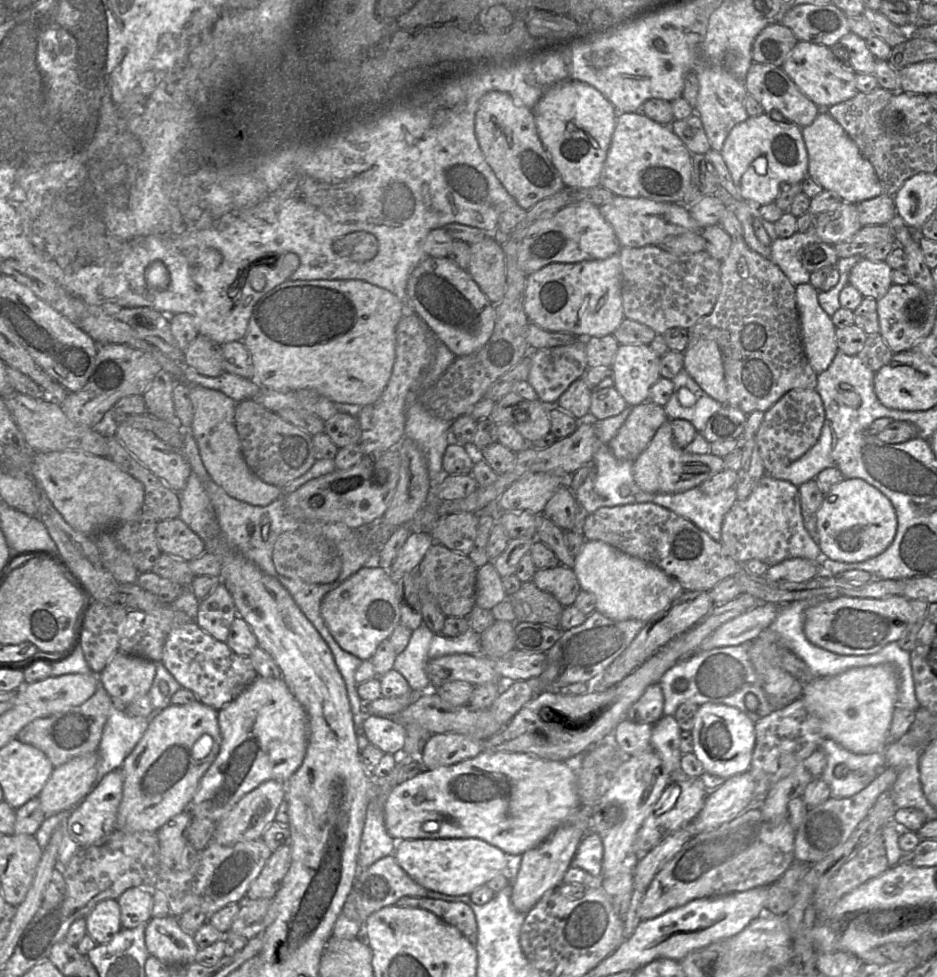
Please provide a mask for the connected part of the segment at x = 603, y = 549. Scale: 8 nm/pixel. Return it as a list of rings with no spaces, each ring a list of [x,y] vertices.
[[[586,540],[573,567],[581,590],[595,597],[596,611],[613,620],[648,622],[666,609],[684,590],[680,583],[657,566],[599,540]]]

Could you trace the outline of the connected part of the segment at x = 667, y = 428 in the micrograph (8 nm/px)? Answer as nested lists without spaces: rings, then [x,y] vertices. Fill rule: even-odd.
[[[671,420],[657,430],[647,448],[634,461],[632,474],[637,486],[648,493],[678,493],[698,487],[703,481],[725,469],[722,457],[709,454],[690,454],[676,446]]]

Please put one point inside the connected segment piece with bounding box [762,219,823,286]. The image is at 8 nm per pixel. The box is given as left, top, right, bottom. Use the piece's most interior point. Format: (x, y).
(785, 252)

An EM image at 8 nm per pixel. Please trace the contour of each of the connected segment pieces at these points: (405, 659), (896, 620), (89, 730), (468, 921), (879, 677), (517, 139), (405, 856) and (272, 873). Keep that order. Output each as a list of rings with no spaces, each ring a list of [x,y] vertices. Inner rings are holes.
[[[422,622],[412,632],[407,647],[396,656],[393,670],[401,674],[408,682],[411,690],[427,692],[432,690],[425,666],[430,659],[428,650],[435,634]]]
[[[841,596],[823,601],[805,611],[804,635],[811,644],[836,654],[875,654],[904,634],[911,615],[910,601],[905,596],[880,599]]]
[[[100,685],[95,693],[83,704],[31,721],[21,729],[17,739],[43,751],[54,768],[73,758],[98,752],[112,703],[112,697]]]
[[[428,897],[400,898],[396,904],[404,908],[421,908],[434,913],[444,922],[457,928],[473,945],[477,940],[477,924],[471,908],[462,902],[447,902]]]
[[[892,664],[851,668],[838,675],[816,677],[803,686],[806,708],[819,718],[824,737],[856,754],[883,751],[899,687],[899,672]]]
[[[490,91],[481,98],[475,115],[475,135],[495,176],[524,210],[529,210],[542,199],[565,187],[540,140],[533,110],[509,94]]]
[[[478,838],[400,840],[393,856],[415,882],[449,896],[470,895],[495,876],[508,872],[510,864],[503,851]]]
[[[286,844],[273,852],[257,878],[250,884],[245,898],[272,899],[291,865],[291,847]]]

